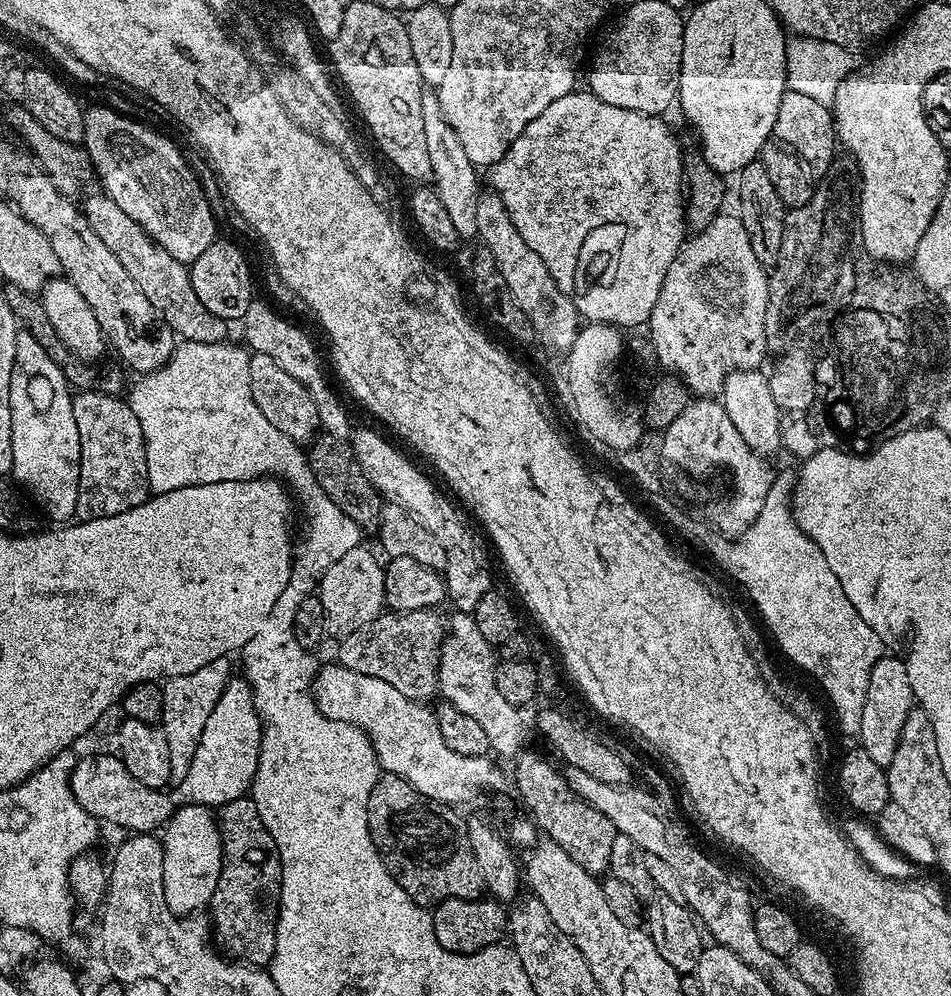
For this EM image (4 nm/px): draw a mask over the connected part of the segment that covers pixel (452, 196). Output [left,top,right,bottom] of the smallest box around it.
[422,90,482,237]

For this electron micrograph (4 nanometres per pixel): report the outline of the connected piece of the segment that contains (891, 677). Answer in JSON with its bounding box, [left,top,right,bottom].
[858,654,914,765]

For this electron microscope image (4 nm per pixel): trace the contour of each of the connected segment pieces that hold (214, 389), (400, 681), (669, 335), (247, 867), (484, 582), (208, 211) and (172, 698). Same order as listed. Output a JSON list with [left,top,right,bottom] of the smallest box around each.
[[126,340,333,520],[335,610,440,702],[647,214,770,397],[210,794,282,966],[350,427,494,613],[82,108,217,265],[162,656,234,778]]

